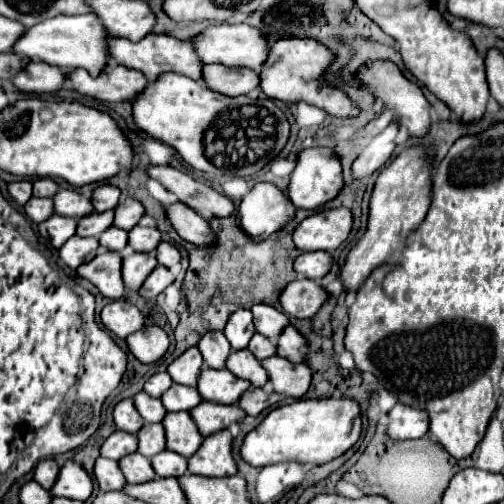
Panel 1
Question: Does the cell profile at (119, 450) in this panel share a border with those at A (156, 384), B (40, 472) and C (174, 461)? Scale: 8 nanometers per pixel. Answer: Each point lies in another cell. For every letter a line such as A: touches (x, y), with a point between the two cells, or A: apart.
A: apart
B: apart
C: apart

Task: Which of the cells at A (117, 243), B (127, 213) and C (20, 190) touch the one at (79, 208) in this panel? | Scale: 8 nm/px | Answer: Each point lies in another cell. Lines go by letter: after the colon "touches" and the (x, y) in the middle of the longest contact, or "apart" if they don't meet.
A: apart
B: apart
C: apart

